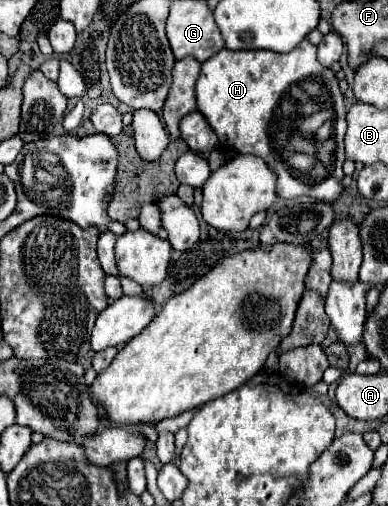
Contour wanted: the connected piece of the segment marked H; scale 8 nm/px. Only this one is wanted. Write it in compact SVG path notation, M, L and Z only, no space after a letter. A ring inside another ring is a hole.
M307 39L289 53L263 49L231 51L221 49L207 59L195 85L197 111L207 119L219 137L219 145L229 145L241 155L257 155L277 175L277 197L313 197L323 203L341 199L345 187L341 179L347 130L344 96L335 73L317 61L317 47ZM329 97L329 99L317 99ZM325 103L333 103L335 121L331 137L325 139L325 165L317 157L313 133L303 131L303 123L313 113L325 113Z

